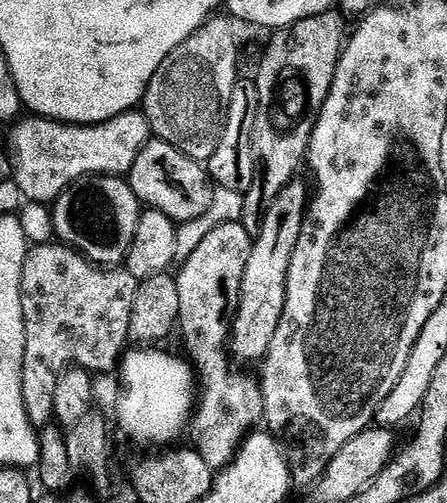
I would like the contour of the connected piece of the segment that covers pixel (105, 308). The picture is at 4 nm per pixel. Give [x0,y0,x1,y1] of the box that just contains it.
[22,244,141,427]

